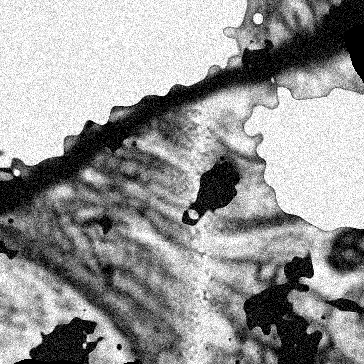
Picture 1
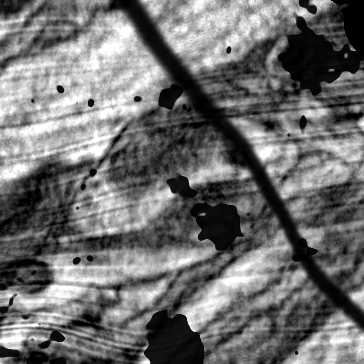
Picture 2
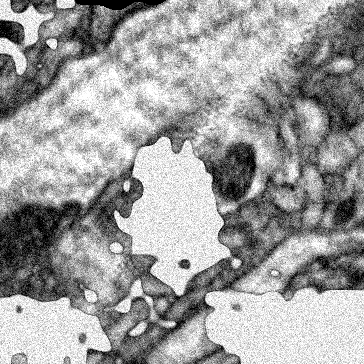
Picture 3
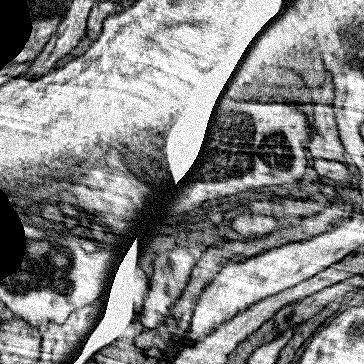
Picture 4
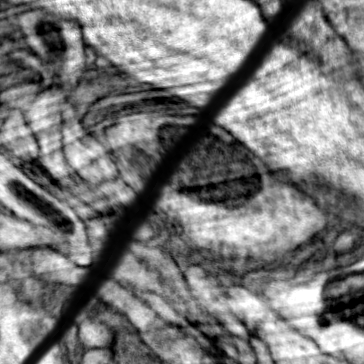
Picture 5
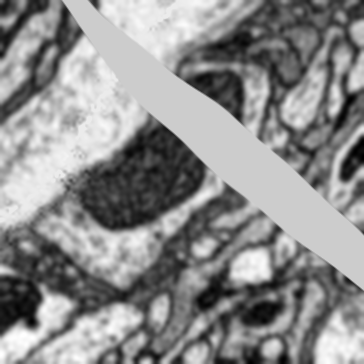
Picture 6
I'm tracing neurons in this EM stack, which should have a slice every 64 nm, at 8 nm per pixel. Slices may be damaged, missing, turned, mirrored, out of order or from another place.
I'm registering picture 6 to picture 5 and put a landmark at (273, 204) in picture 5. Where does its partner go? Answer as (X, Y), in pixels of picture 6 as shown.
(79, 220)

